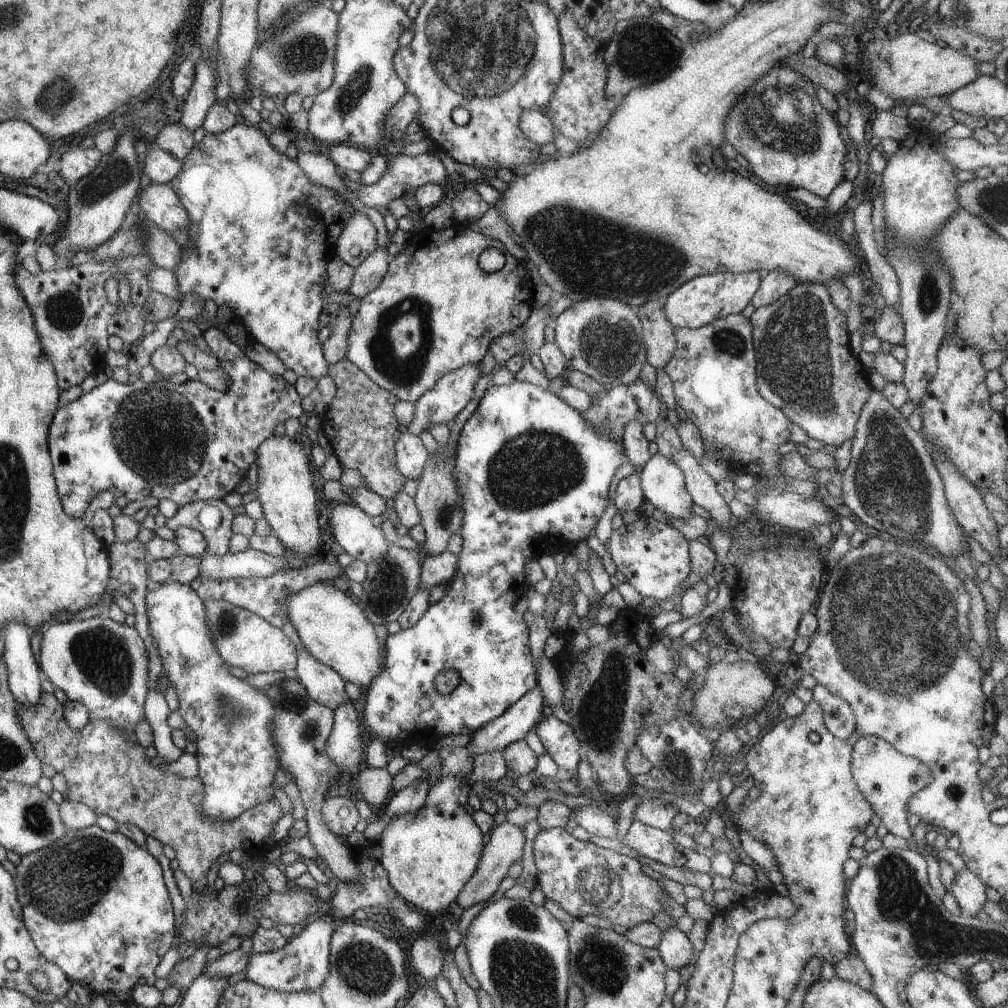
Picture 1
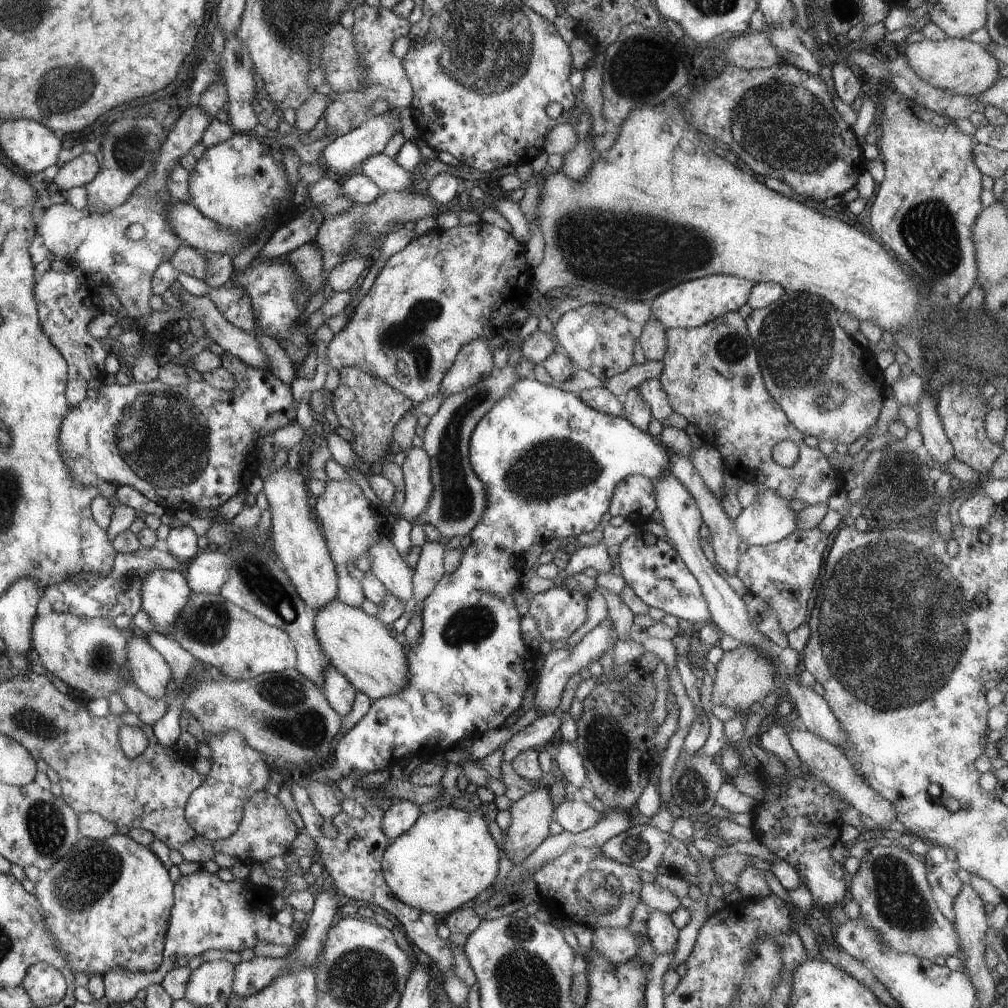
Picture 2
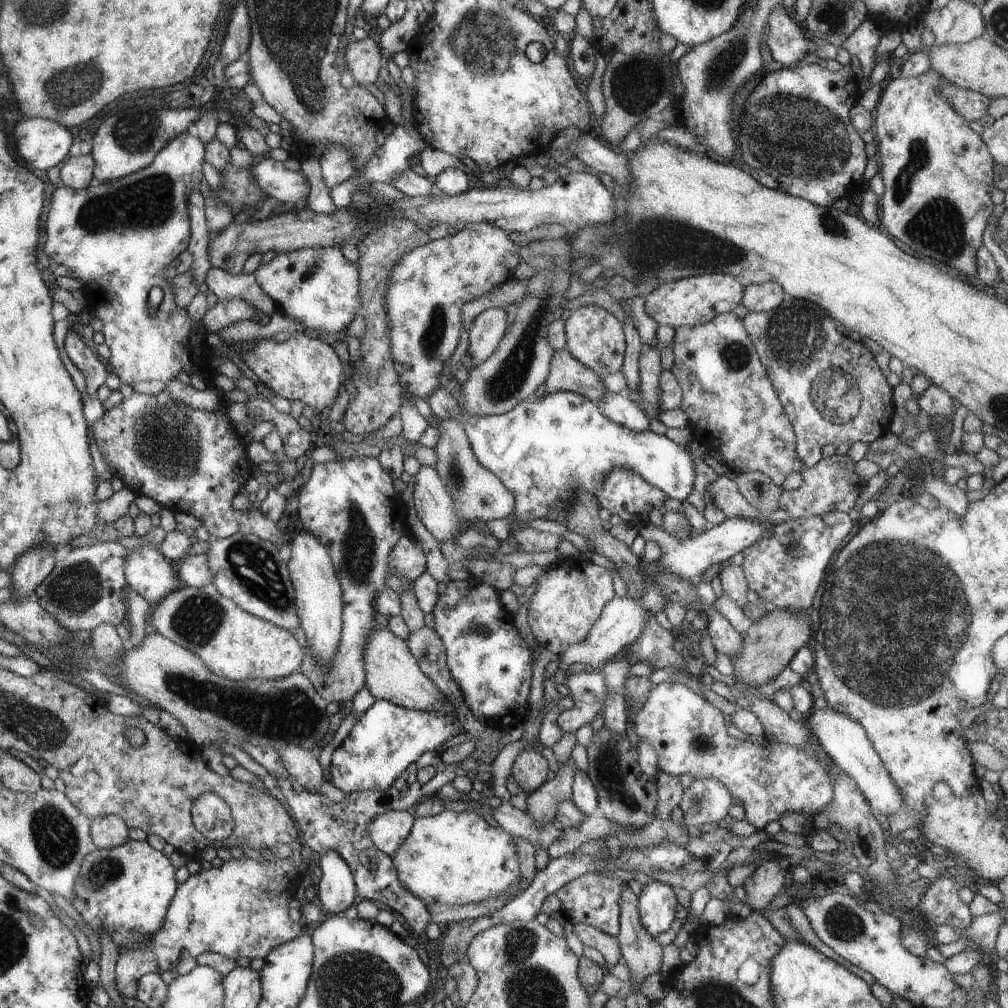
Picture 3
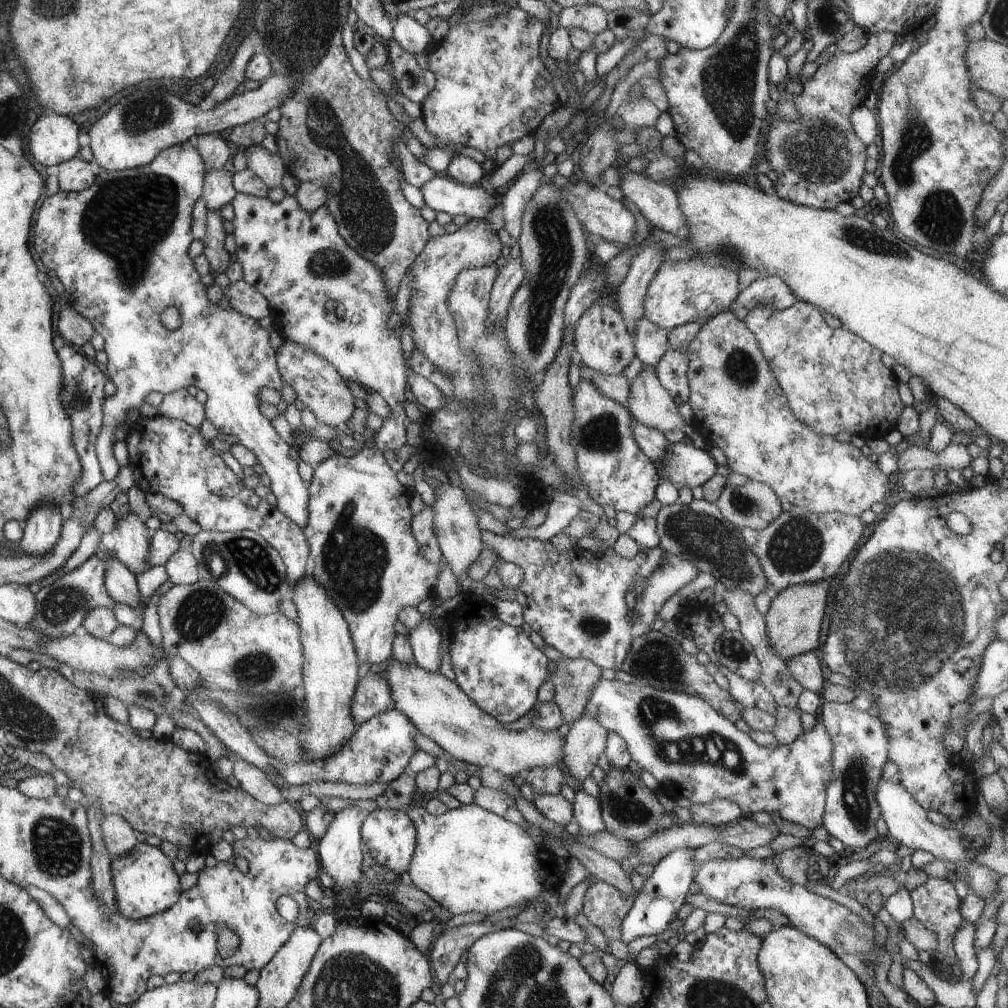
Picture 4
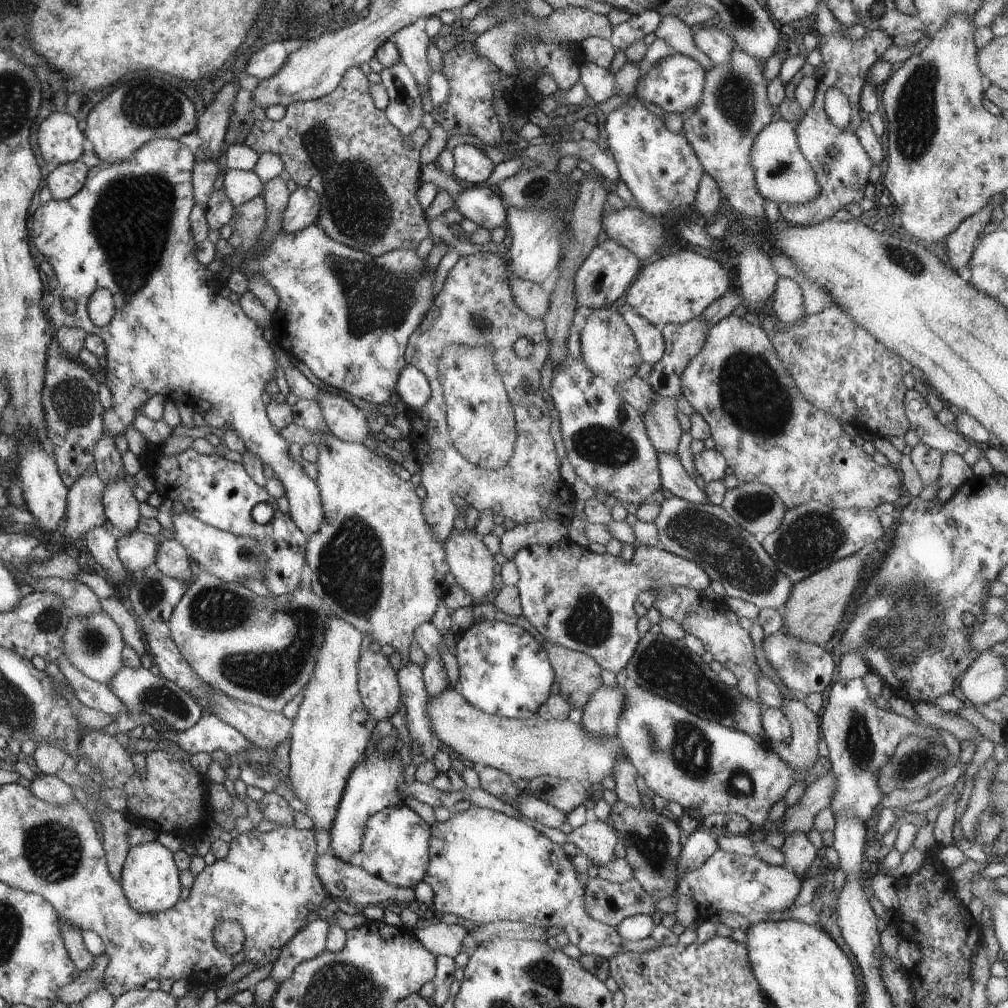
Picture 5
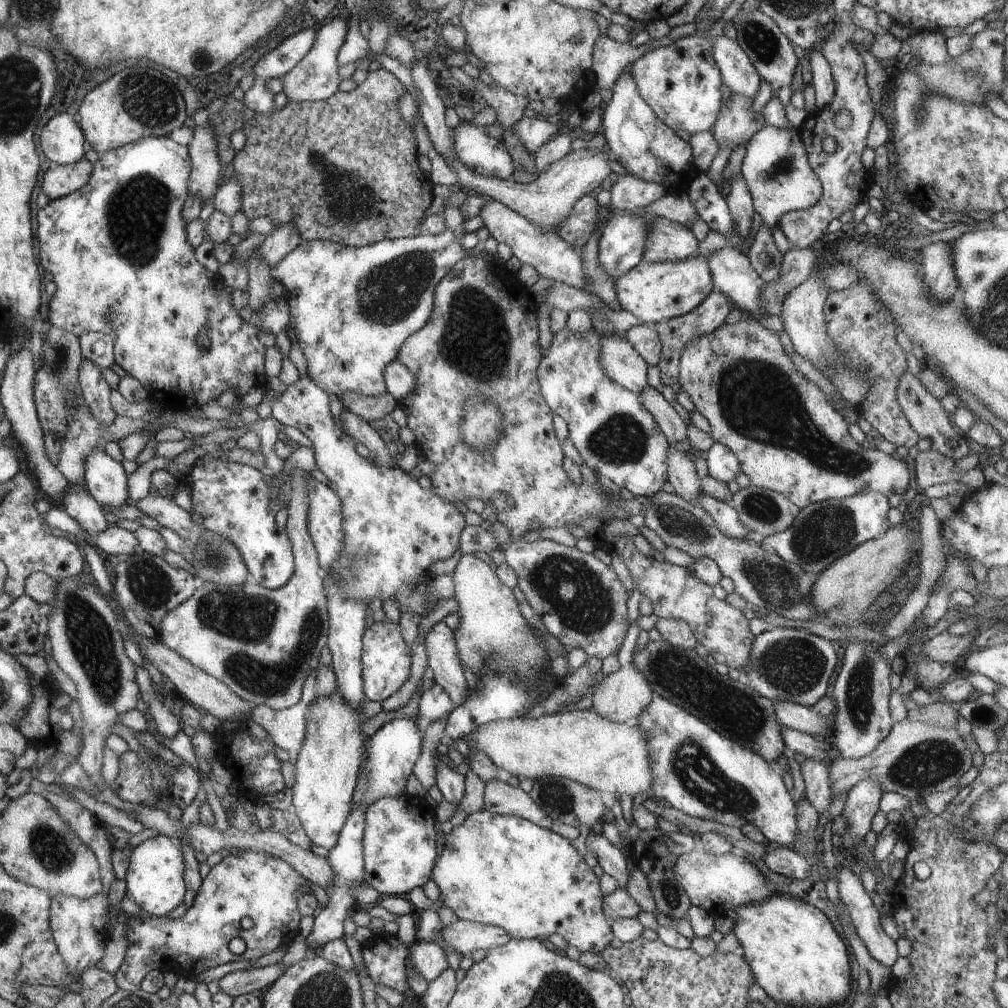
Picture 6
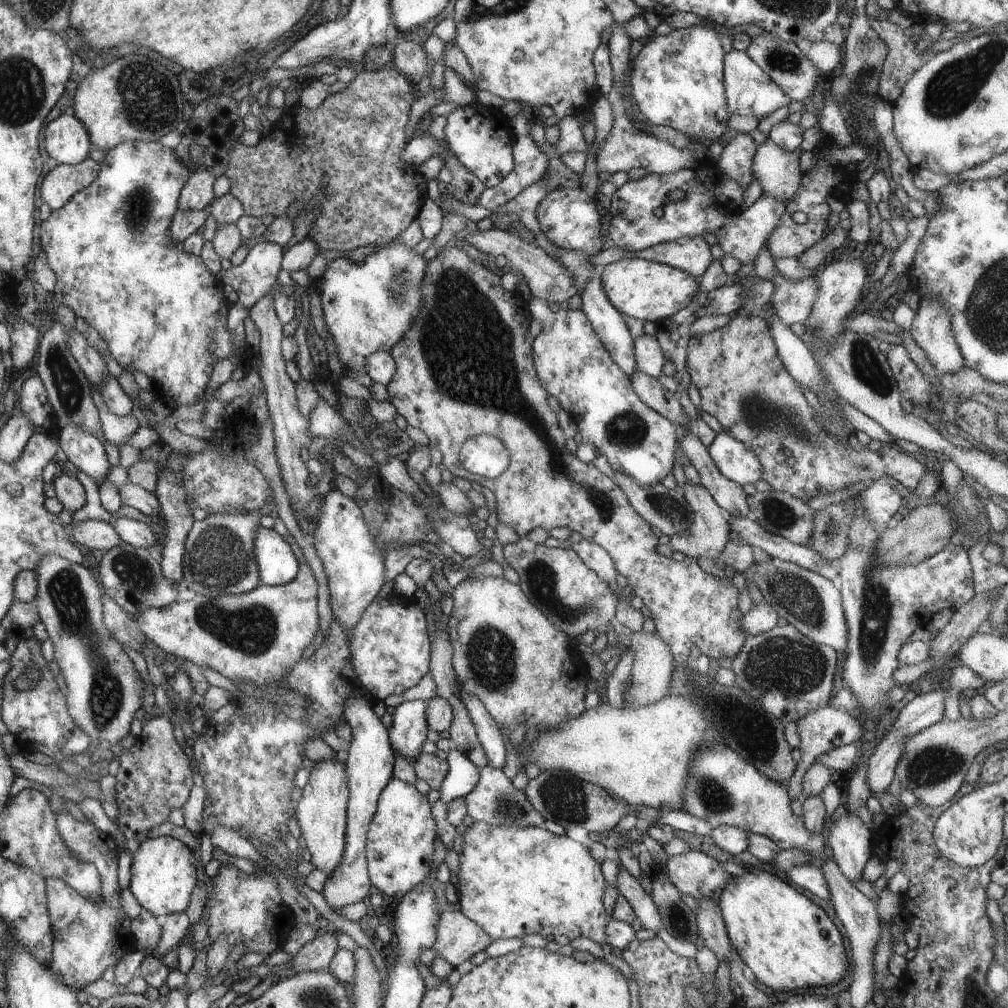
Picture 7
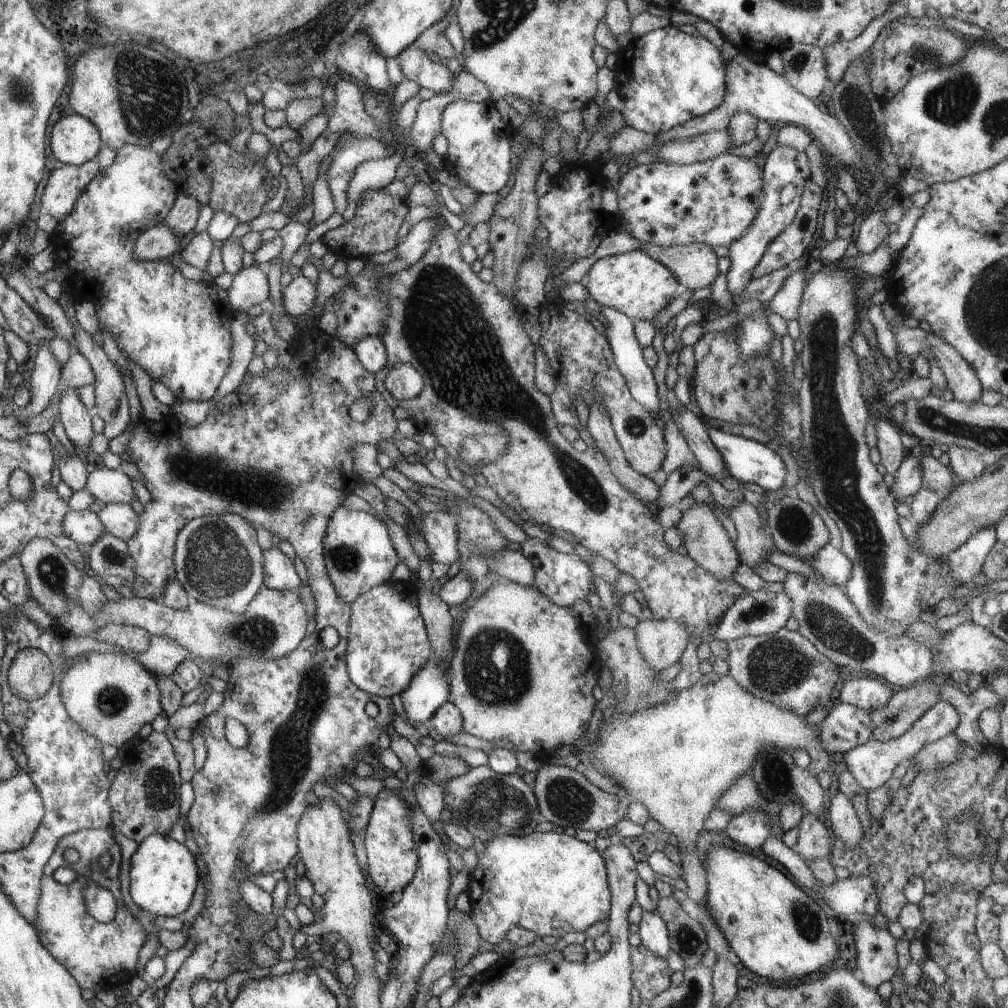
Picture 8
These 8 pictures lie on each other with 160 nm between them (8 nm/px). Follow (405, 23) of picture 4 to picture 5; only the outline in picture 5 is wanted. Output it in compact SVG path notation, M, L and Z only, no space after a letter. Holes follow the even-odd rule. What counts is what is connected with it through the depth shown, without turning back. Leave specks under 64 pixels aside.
M412 24L398 30L391 40L400 52L400 61L408 66L408 70L417 84L418 92L426 90L430 96L428 78L434 72L427 58L430 42L428 34L424 30L420 30L416 24Z

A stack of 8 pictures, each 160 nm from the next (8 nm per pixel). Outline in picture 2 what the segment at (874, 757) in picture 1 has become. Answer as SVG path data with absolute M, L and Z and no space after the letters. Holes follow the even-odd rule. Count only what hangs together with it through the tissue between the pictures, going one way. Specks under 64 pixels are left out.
M803 724L790 732L789 740L800 760L807 766L808 773L815 774L825 783L828 783L832 792L845 798L846 802L856 808L860 815L866 816L869 822L874 822L881 829L886 829L891 822L897 820L894 803L889 801L883 793L860 780L860 776L855 772L848 757L836 745L831 745L831 742L812 734Z

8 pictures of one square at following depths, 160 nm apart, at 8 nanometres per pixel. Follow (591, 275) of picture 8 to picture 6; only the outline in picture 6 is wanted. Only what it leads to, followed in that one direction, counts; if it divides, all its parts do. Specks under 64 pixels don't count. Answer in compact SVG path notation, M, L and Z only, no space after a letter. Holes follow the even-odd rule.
M704 256L677 262L648 263L643 259L626 274L615 279L616 297L624 311L634 314L642 323L656 324L677 318L694 310L715 291L710 268Z

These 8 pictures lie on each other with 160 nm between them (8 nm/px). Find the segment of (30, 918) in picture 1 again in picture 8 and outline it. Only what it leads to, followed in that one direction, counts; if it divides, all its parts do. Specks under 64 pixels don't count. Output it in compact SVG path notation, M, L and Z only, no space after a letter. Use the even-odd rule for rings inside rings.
M162 834L148 836L138 845L130 861L129 902L156 917L180 917L194 898L198 878L194 856L184 844L178 844Z

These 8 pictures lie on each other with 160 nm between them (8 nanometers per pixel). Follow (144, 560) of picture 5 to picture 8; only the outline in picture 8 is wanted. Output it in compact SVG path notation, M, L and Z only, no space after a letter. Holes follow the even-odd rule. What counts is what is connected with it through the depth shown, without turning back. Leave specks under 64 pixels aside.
M68 510L66 517L62 522L62 530L78 544L91 546L106 531L97 514L90 510Z

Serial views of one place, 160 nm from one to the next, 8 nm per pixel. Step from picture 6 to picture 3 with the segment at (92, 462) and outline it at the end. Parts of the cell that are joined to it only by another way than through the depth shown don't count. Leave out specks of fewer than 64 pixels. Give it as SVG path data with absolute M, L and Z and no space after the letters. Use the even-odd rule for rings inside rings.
M151 546L131 550L125 562L125 577L129 588L149 602L152 607L150 608L151 611L159 602L164 601L170 593L186 587L186 584L181 581L177 574L175 563L170 562L158 548Z

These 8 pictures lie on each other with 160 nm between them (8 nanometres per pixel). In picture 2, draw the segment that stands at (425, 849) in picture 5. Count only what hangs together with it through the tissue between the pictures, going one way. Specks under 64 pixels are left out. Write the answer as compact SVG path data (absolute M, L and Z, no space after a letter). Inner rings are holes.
M396 800L388 810L382 812L382 830L392 840L409 829L420 816L420 805L411 800Z

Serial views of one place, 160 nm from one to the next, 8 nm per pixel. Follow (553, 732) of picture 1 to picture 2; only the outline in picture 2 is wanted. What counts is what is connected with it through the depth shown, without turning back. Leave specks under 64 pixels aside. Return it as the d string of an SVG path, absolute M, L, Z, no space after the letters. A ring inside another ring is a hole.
M556 740L551 747L553 759L556 760L556 766L562 772L564 780L578 788L588 786L584 758L575 743Z

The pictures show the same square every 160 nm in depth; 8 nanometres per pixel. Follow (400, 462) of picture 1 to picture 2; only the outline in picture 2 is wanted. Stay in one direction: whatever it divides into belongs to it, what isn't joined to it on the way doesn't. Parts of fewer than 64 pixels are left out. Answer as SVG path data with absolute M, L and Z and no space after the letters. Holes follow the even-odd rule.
M422 446L407 450L401 465L405 484L405 503L397 514L410 522L421 516L430 502L433 484L431 481L430 457Z

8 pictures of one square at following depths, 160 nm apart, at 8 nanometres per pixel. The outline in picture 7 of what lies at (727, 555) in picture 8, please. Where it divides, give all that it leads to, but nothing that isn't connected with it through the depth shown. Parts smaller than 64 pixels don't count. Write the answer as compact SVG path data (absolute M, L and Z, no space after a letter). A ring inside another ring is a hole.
M688 481L682 486L682 493L690 506L692 522L688 524L688 532L684 530L684 532L678 532L670 538L670 546L672 546L673 551L687 555L688 560L704 557L713 560L718 558L722 554L722 550L726 548L726 544L731 540L728 525L729 514L716 504L704 486L696 486Z

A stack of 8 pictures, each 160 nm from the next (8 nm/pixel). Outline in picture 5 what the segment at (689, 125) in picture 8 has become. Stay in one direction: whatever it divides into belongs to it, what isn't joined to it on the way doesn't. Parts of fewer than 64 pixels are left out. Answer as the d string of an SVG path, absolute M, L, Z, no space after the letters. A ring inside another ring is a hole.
M716 22L713 26L704 26L704 28L694 28L692 33L692 39L694 44L698 46L698 49L707 57L713 64L726 64L730 60L730 54L734 50L734 40L727 33L726 30L720 31L716 28Z

